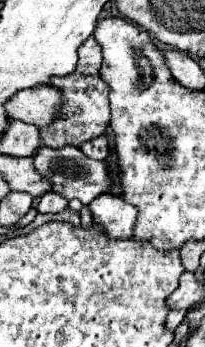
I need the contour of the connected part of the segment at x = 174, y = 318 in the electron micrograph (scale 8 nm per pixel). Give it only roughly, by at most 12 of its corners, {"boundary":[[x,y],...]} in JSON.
{"boundary":[[170,311],[166,329],[175,329],[185,319],[186,311]]}

